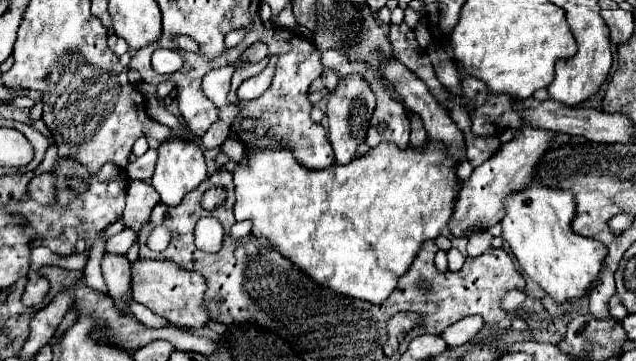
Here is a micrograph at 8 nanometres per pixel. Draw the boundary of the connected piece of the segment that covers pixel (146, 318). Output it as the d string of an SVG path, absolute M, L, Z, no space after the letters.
M131 299L131 311L135 313L135 317L143 323L143 325L151 325L151 327L157 327L157 325L165 325L165 319L159 319L155 313L151 313L147 307L143 307L143 305L139 305L137 301L133 301Z

